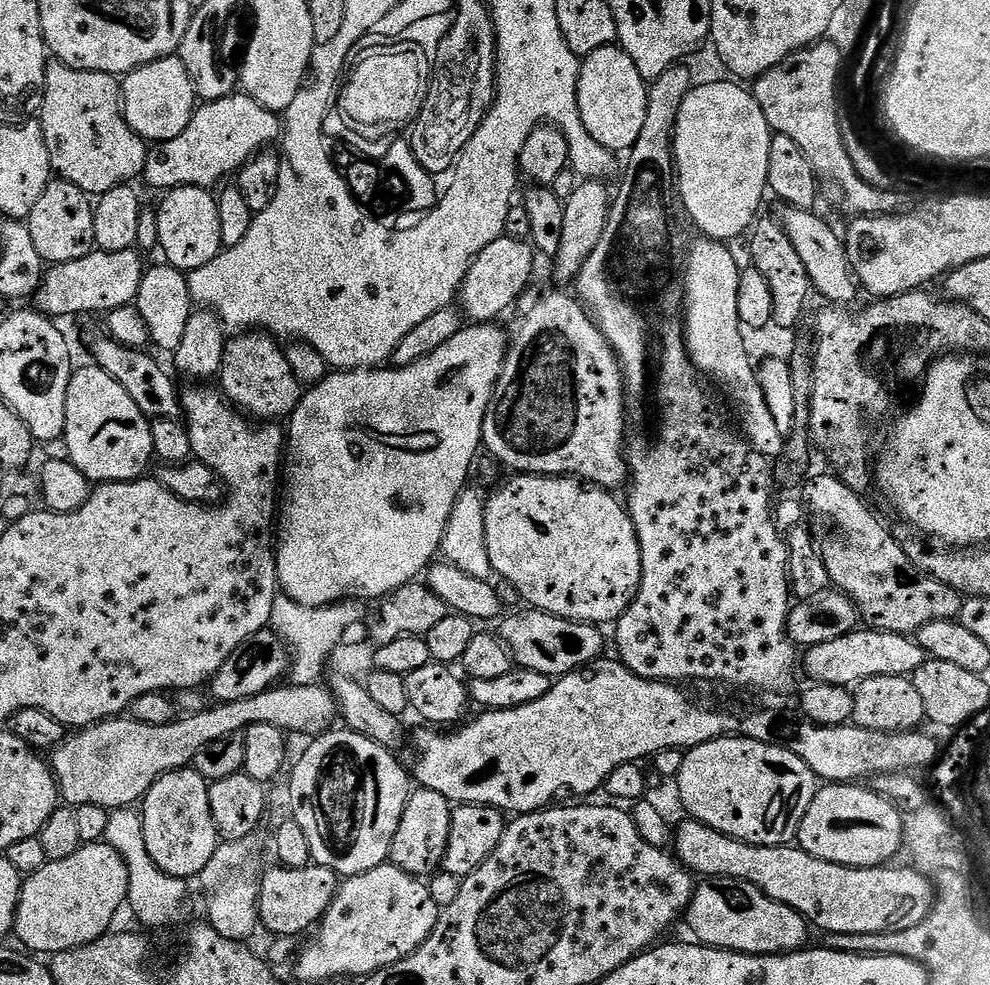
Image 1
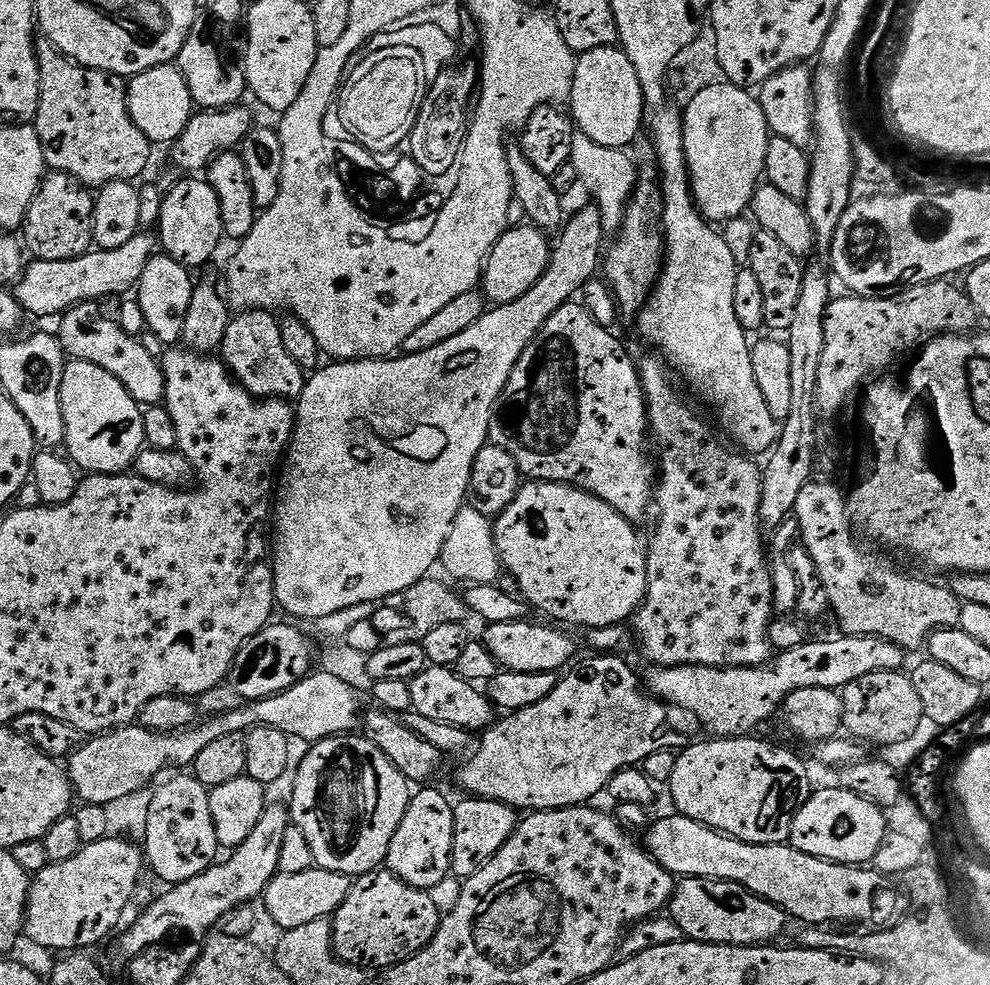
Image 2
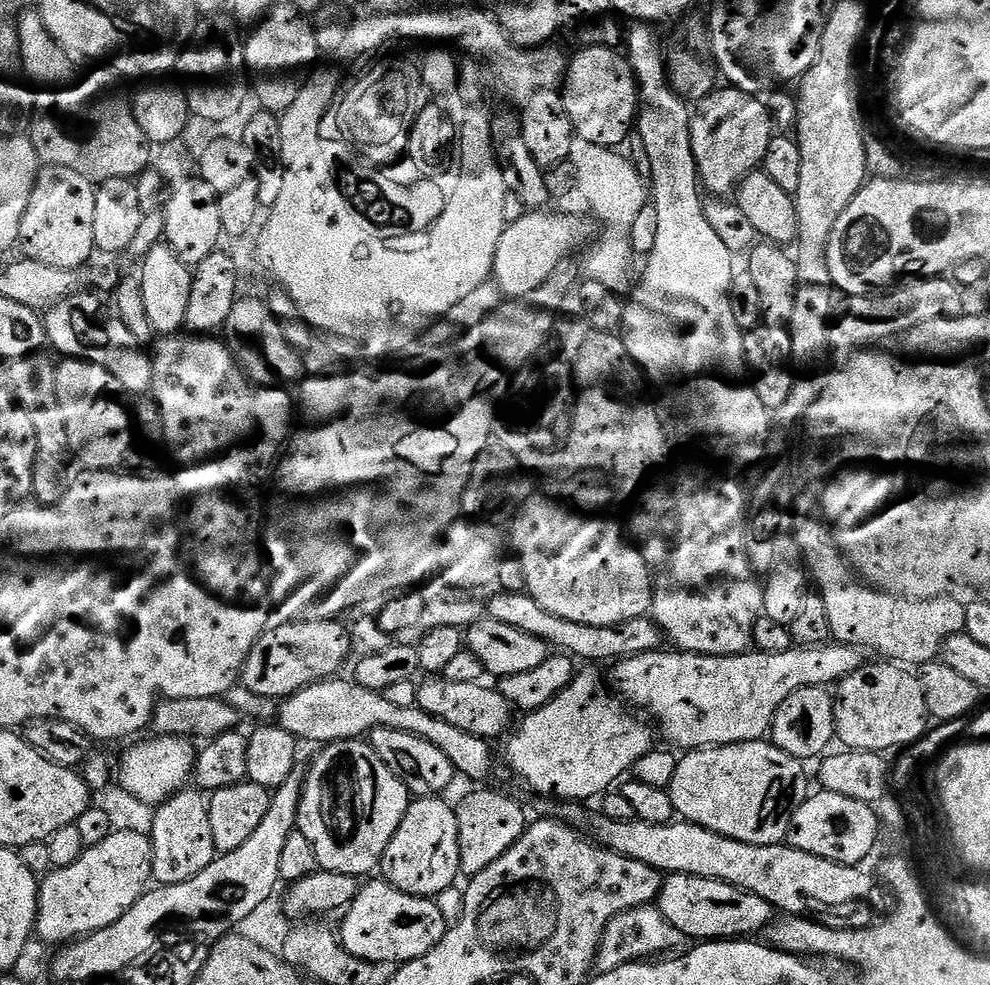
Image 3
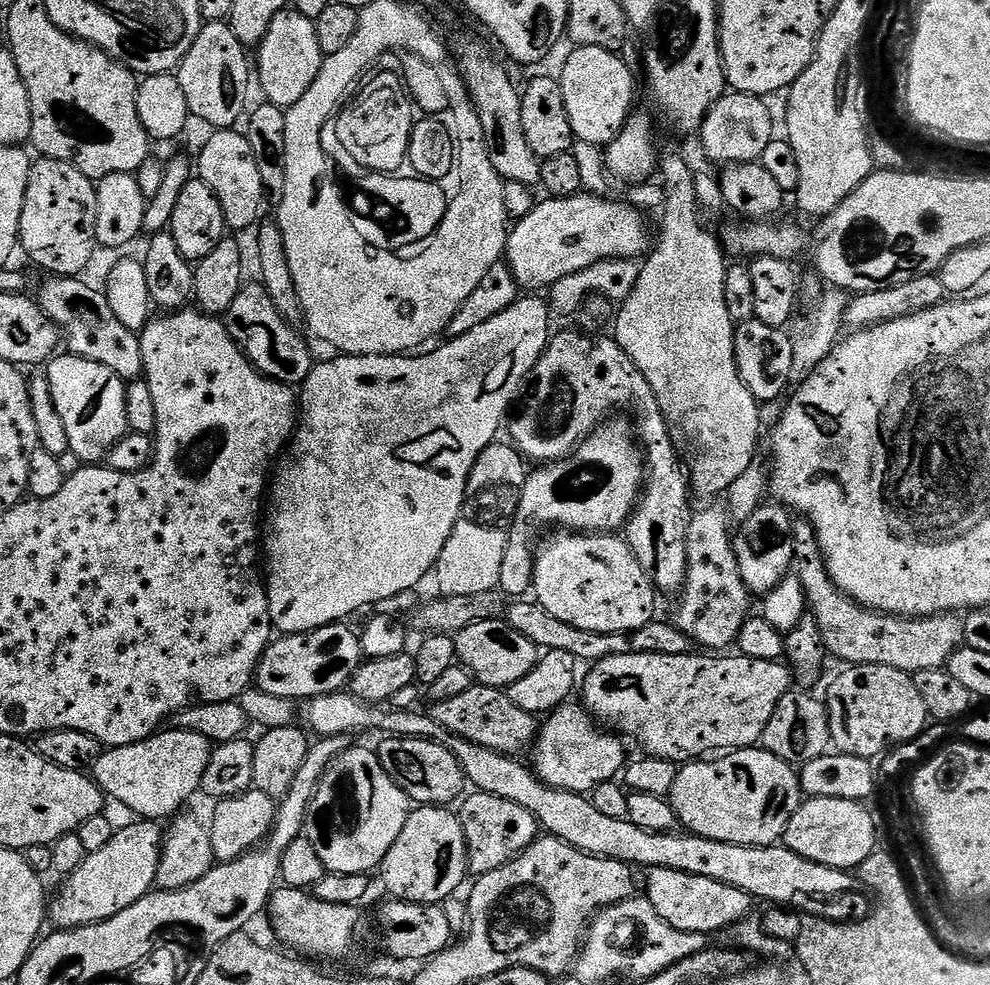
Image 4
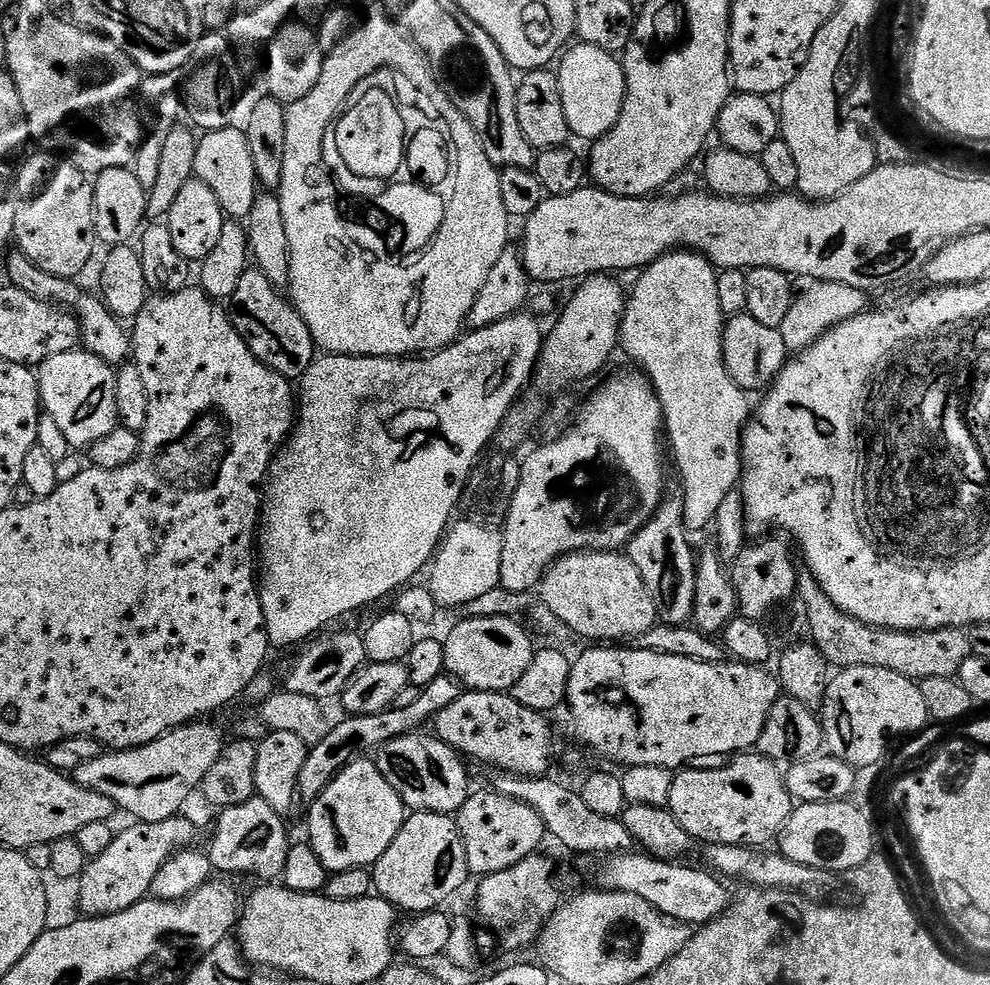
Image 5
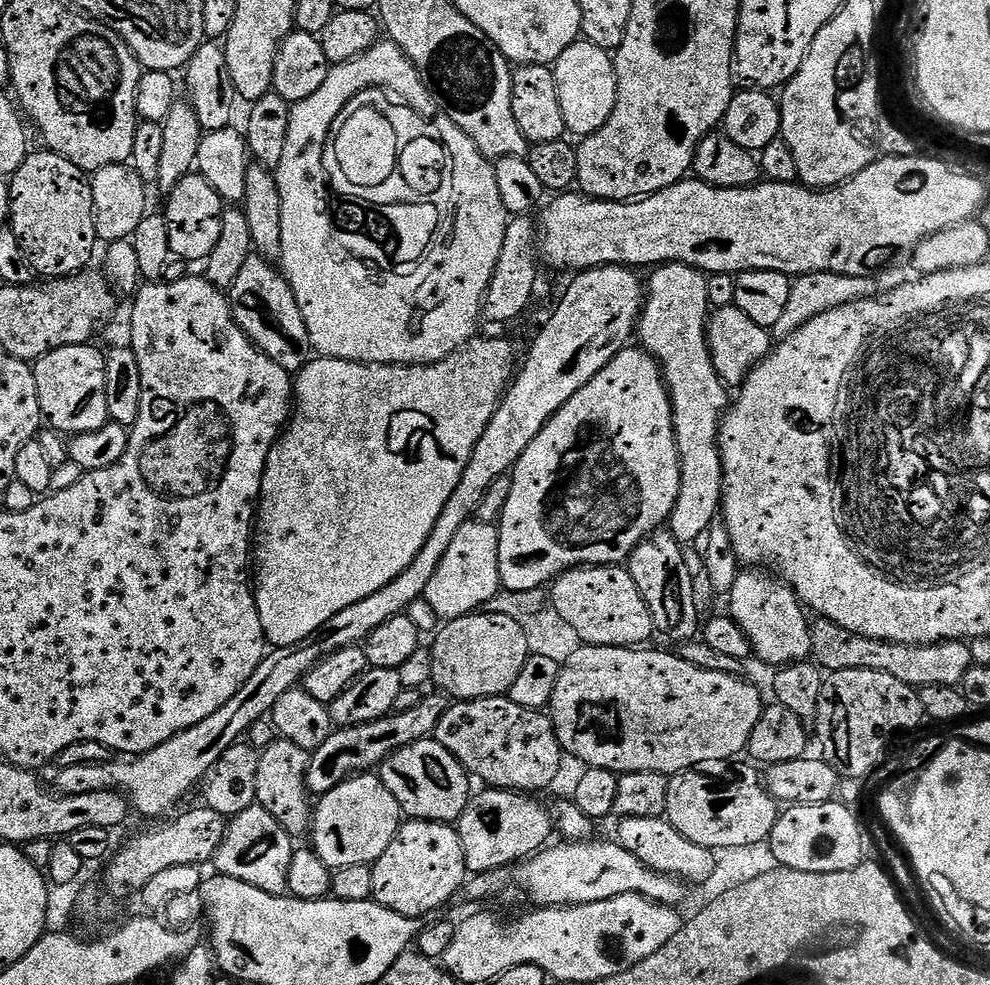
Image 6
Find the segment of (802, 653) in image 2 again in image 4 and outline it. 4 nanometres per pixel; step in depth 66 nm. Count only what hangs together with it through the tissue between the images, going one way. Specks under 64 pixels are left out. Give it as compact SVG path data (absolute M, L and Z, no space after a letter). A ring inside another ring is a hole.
M622 654L597 660L589 667L592 669L588 677L585 680L583 677L582 703L592 719L603 727L629 741L636 740L643 755L672 760L677 766L725 750L757 747L766 730L766 722L770 722L770 714L774 714L774 706L778 706L780 699L793 687L793 676L788 664L739 654L700 655L704 656Z

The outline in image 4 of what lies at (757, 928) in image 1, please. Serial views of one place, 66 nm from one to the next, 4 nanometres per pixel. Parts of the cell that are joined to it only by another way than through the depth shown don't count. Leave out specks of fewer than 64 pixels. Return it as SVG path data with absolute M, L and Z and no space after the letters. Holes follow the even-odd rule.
M649 868L646 876L648 876L647 900L653 904L658 917L674 930L714 934L723 928L731 929L739 924L754 908L753 897L734 886L714 882L714 878L691 876L669 868Z

